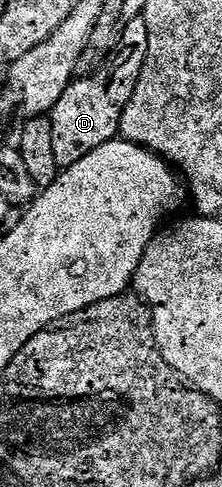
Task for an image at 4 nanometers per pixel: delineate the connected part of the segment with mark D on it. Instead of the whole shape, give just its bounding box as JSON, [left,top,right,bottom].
[50,16,147,170]

